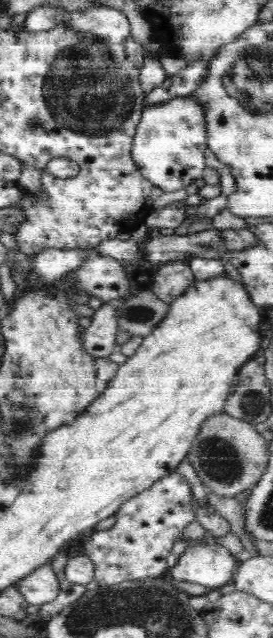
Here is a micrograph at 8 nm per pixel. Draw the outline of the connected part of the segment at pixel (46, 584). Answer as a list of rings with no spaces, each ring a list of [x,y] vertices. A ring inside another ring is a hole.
[[[51,563],[38,567],[16,586],[21,590],[22,596],[30,601],[31,605],[39,606],[50,604],[61,591],[59,577],[53,571]]]

